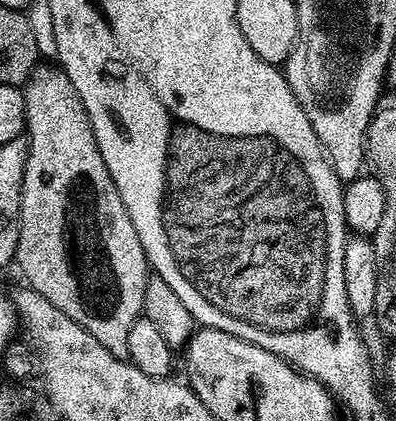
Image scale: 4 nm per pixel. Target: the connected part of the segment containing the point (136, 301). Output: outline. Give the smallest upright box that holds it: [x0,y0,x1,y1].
[16,63,148,359]

